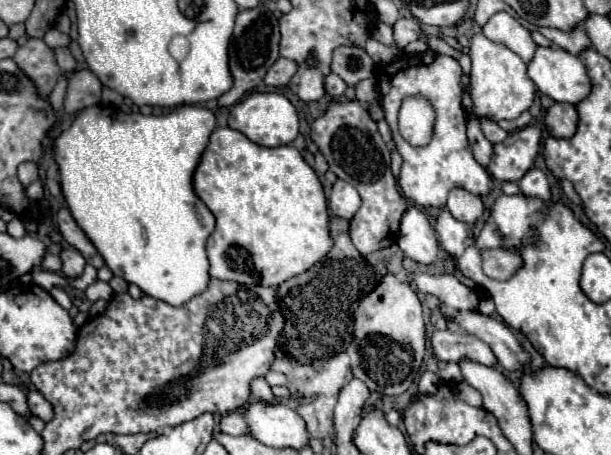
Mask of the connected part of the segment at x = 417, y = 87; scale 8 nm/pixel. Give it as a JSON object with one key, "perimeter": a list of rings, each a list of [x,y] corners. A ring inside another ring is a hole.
{"perimeter":[[[401,56],[391,60],[389,64],[381,64],[377,70],[377,84],[381,96],[381,108],[385,112],[385,120],[391,126],[393,140],[397,144],[397,152],[403,158],[399,172],[399,186],[403,194],[419,206],[435,206],[441,208],[447,202],[447,194],[451,188],[465,188],[473,194],[487,194],[491,190],[491,176],[487,170],[473,158],[471,146],[465,136],[465,110],[461,106],[461,66],[451,56],[433,56],[431,66],[423,64],[421,56]],[[407,96],[423,96],[435,110],[433,136],[425,146],[411,146],[399,134],[399,110]]]}

